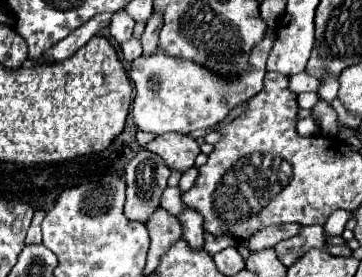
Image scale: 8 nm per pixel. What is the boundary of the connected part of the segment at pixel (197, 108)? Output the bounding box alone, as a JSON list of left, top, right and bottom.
[130,36,272,134]

